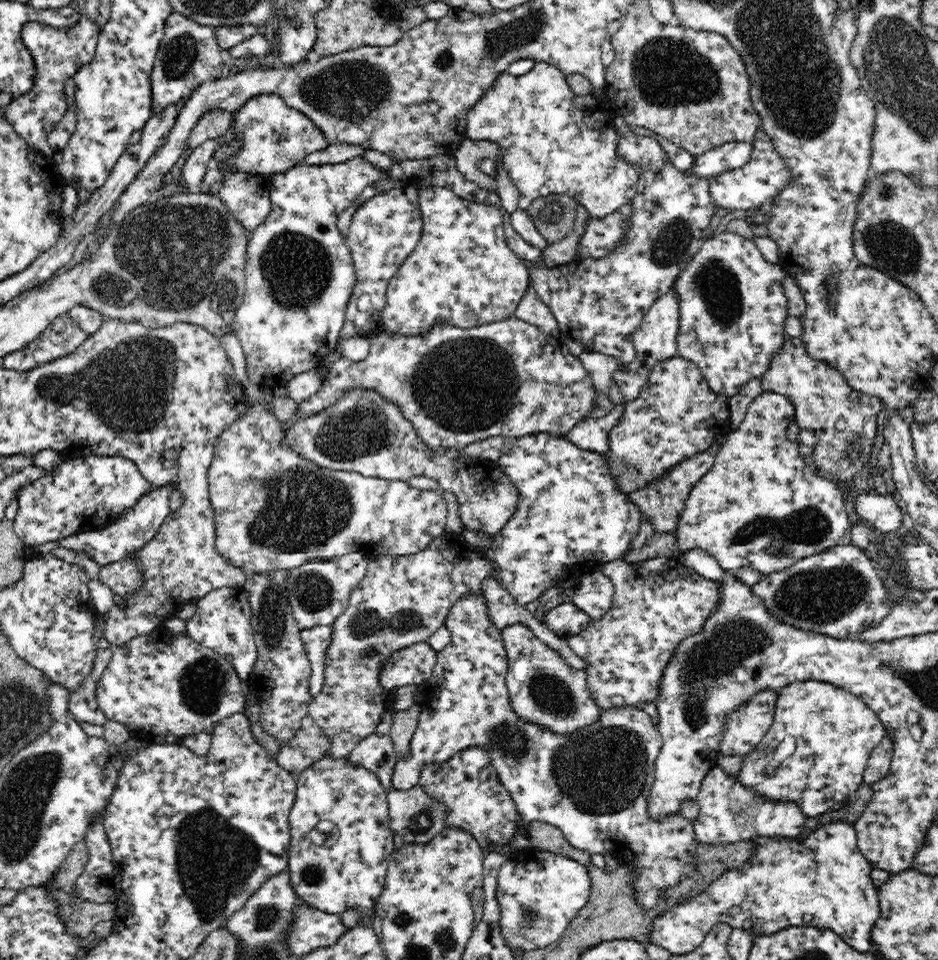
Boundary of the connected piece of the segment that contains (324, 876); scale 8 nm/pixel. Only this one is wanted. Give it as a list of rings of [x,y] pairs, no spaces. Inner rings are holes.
[[[329,755],[314,762],[297,776],[296,796],[289,814],[291,844],[289,864],[291,884],[297,896],[309,906],[320,908],[321,912],[340,914],[347,909],[366,908],[371,914],[377,913],[378,897],[385,886],[388,863],[394,852],[393,832],[389,830],[389,806],[387,791],[380,779],[364,768],[347,764],[347,759],[336,760]],[[321,820],[330,820],[342,832],[334,848],[312,844],[310,832]]]

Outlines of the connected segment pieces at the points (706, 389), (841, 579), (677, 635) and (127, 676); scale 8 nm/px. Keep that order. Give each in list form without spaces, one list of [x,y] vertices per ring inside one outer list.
[[[676,355],[654,365],[640,395],[625,405],[625,412],[619,418],[612,432],[608,434],[608,450],[604,452],[605,464],[609,468],[616,490],[622,495],[630,495],[656,483],[672,468],[692,459],[692,456],[708,450],[716,440],[724,438],[732,430],[728,402],[724,396],[714,393],[702,372],[691,361]]]
[[[839,544],[820,554],[797,560],[790,568],[763,575],[760,582],[751,586],[751,591],[763,603],[765,610],[780,622],[800,630],[836,637],[837,640],[855,640],[856,634],[876,626],[890,614],[885,604],[883,580],[877,575],[875,565],[863,549],[852,544]]]
[[[660,556],[633,563],[624,558],[603,564],[601,571],[615,588],[612,606],[586,630],[567,640],[574,654],[587,664],[587,687],[593,702],[602,711],[614,707],[641,709],[644,702],[655,702],[660,695],[660,680],[680,642],[700,632],[712,612],[720,607],[720,582],[710,580],[696,569],[686,567],[678,557]]]
[[[167,628],[161,629],[160,632],[150,632],[150,635],[138,636],[130,643],[122,644],[118,648],[112,649],[112,658],[110,664],[104,670],[102,678],[100,678],[99,688],[97,689],[96,700],[98,700],[99,709],[107,716],[107,720],[120,722],[130,732],[130,736],[144,744],[180,744],[188,734],[198,734],[199,732],[209,732],[215,723],[224,720],[245,708],[245,694],[241,687],[241,678],[235,671],[233,664],[226,660],[224,656],[220,656],[217,652],[206,648],[204,645],[198,644],[188,636],[174,635]]]

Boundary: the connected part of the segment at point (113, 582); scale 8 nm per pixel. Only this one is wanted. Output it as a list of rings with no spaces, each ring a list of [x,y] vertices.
[[[137,551],[118,562],[112,562],[106,567],[100,567],[97,579],[106,584],[113,593],[128,596],[128,592],[136,591],[143,583],[143,571],[135,560]]]

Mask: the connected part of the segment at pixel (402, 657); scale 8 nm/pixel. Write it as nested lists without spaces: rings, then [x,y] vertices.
[[[427,642],[400,649],[386,660],[380,672],[380,684],[386,691],[408,684],[420,686],[431,677],[437,656],[437,650]]]

